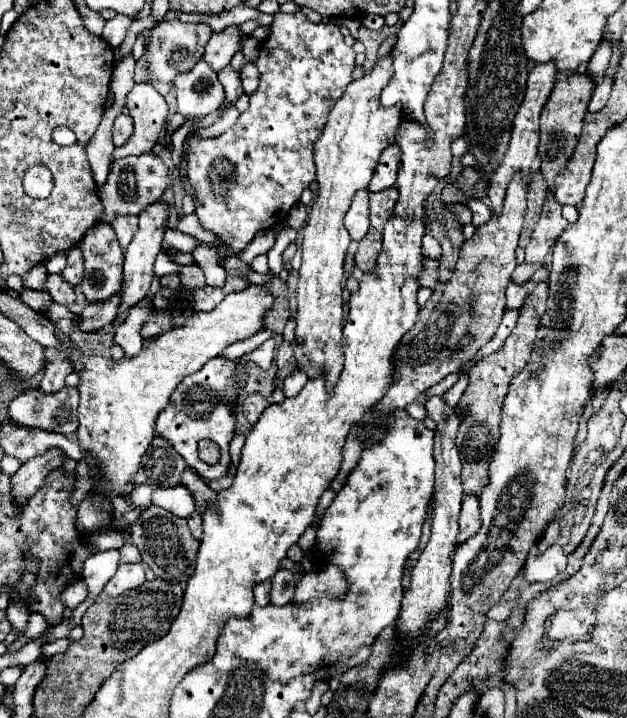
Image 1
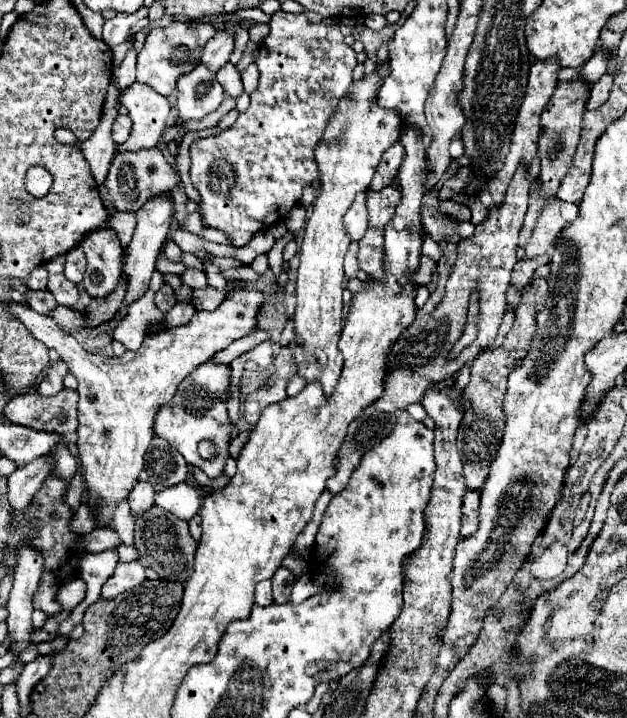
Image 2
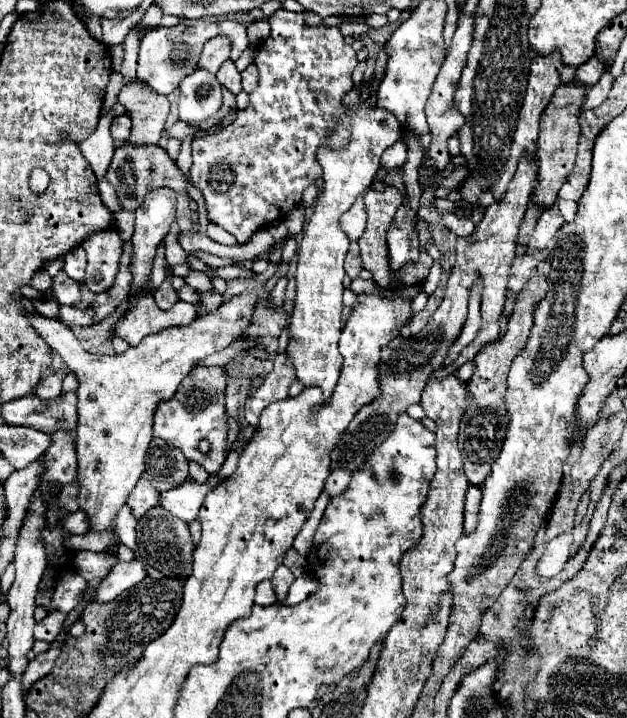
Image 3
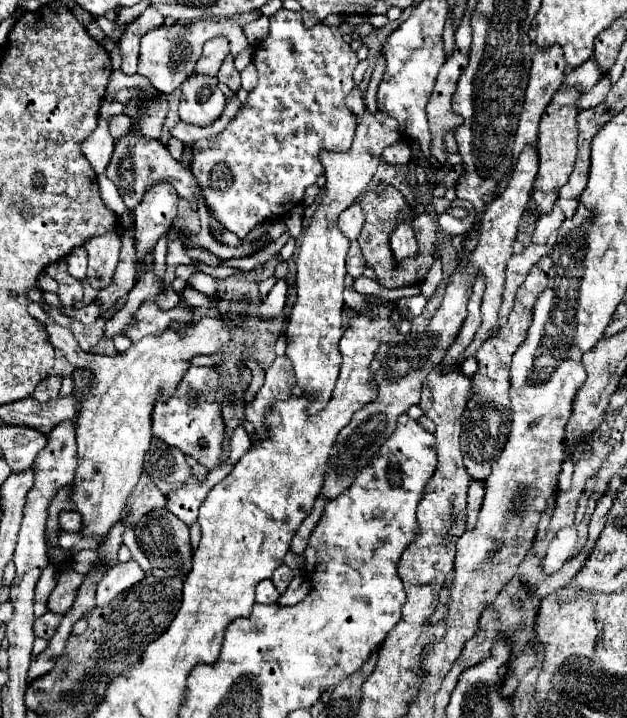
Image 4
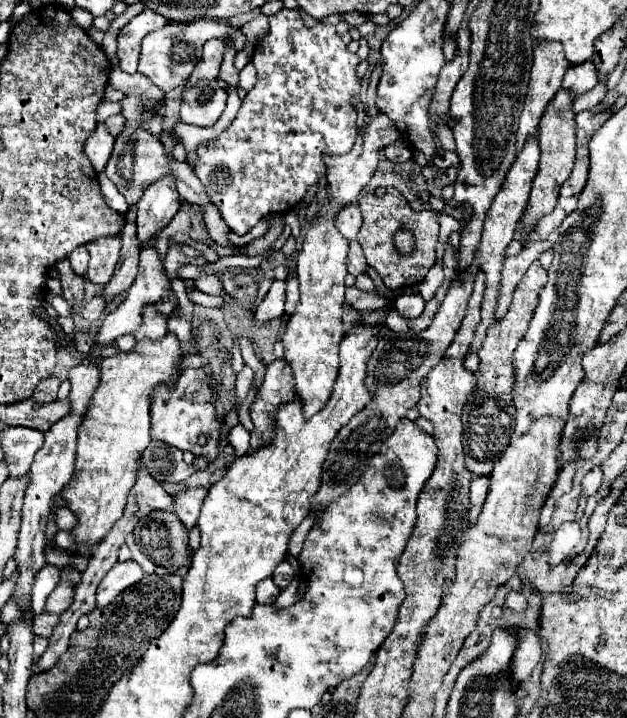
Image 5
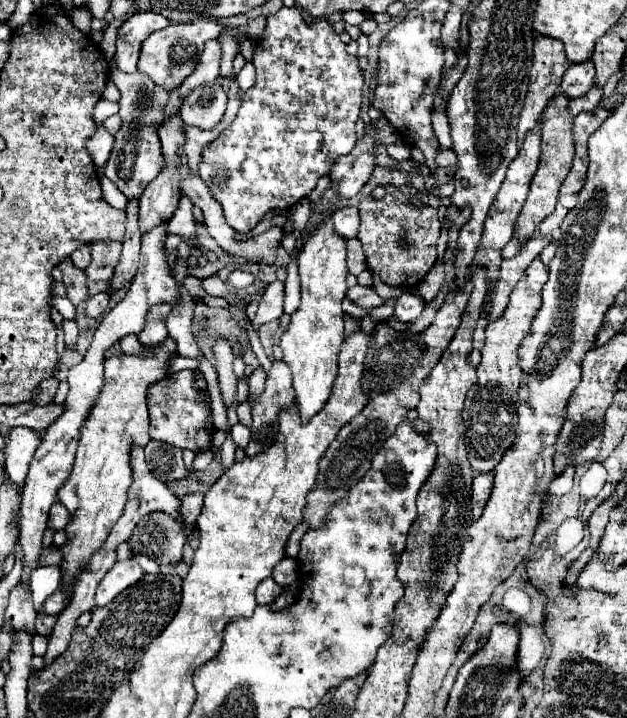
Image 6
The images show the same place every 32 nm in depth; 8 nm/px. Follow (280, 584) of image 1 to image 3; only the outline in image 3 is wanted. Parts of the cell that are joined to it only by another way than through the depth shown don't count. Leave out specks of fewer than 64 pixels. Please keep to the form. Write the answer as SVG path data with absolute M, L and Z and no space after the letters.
M280 566L280 568L274 572L274 576L272 576L272 586L274 586L274 592L276 592L276 600L278 600L278 602L282 602L282 598L286 598L292 582L294 582L294 574L292 574L286 566Z

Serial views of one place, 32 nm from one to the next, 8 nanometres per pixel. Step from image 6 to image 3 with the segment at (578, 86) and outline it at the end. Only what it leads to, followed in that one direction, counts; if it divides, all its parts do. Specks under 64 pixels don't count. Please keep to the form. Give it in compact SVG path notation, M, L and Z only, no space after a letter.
M592 56L586 64L582 64L578 70L576 70L576 76L574 76L574 82L576 84L584 84L586 88L594 86L598 82L598 78L606 72L606 68L602 66L602 62L598 62L598 56Z

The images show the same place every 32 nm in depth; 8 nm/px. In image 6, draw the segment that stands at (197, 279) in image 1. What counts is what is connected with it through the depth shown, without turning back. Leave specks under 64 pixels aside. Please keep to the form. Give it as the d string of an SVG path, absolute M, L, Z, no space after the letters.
M216 274L204 278L202 280L202 288L204 288L204 292L208 292L212 296L224 296L226 294L226 286L224 286L224 282Z

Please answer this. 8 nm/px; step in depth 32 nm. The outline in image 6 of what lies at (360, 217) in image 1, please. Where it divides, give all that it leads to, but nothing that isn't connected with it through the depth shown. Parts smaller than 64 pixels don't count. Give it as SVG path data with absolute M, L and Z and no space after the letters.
M340 208L332 214L332 222L334 228L340 236L344 238L356 238L358 234L358 226L360 226L360 216L358 216L358 208Z

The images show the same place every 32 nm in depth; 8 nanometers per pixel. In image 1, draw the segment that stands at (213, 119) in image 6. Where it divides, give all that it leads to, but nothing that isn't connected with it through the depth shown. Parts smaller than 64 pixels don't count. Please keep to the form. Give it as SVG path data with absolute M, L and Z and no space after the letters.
M204 60L190 72L178 74L178 78L174 78L174 88L178 112L184 114L184 118L204 118L206 114L216 112L224 100L224 88L218 74Z

